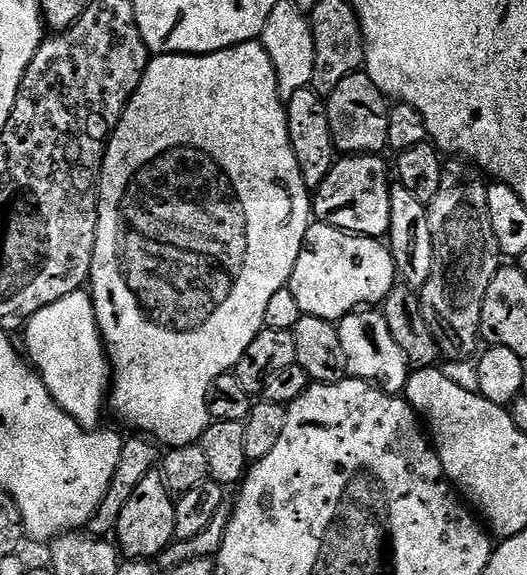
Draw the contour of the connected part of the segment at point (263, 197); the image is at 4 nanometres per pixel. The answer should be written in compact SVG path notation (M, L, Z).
M248 40L218 52L208 52L205 56L154 55L146 63L137 92L129 99L129 105L109 137L109 147L105 150L97 202L97 237L87 281L88 291L93 298L97 329L101 332L101 342L109 357L111 395L107 404L111 412L113 408L114 414L123 423L130 424L133 430L162 445L165 443L169 448L198 443L205 433L205 427L211 423L207 410L207 390L211 382L215 382L215 378L224 372L233 372L236 364L245 360L246 345L229 344L229 320L225 317L225 311L230 308L238 312L237 320L245 332L252 333L262 323L271 294L288 285L295 262L299 262L303 233L309 229L310 223L311 190L303 182L299 162L295 162L295 150L291 150L285 104L277 88L275 66L271 66L271 58L265 47L257 40Z

